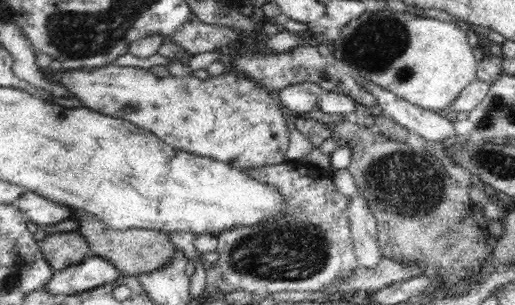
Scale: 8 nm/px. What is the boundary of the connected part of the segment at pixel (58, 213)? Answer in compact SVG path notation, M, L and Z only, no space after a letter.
M29 190L19 198L16 205L19 211L23 213L23 220L36 223L37 226L60 223L60 221L70 218L74 211L72 208L54 203L50 199L41 197Z

